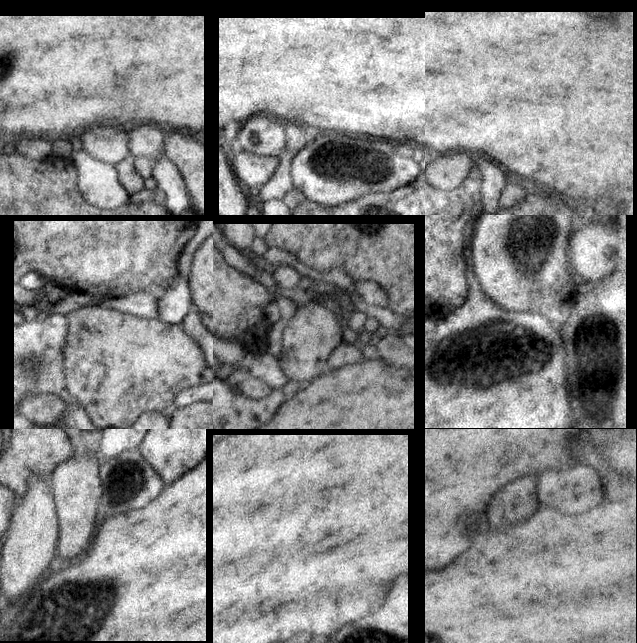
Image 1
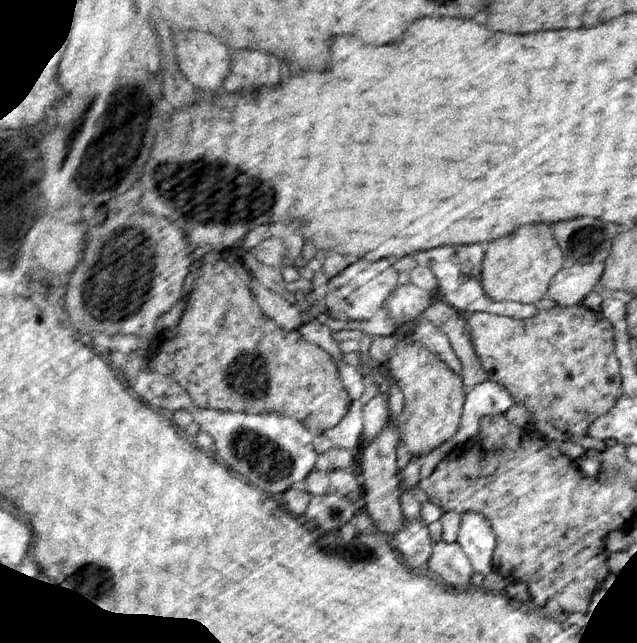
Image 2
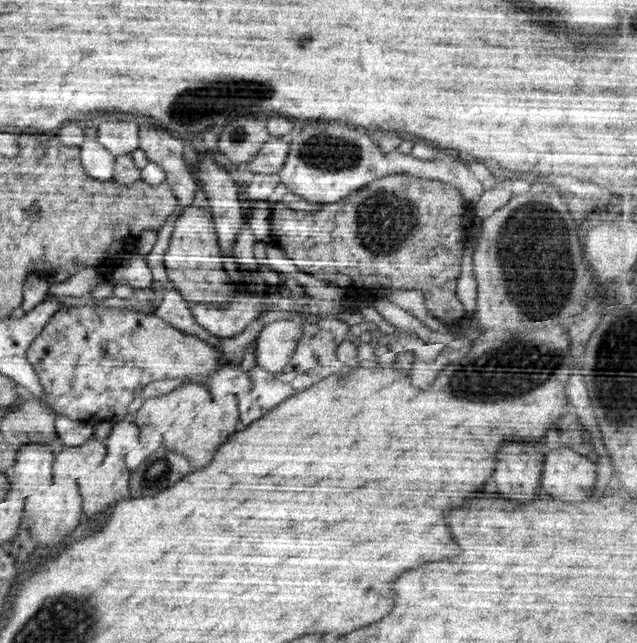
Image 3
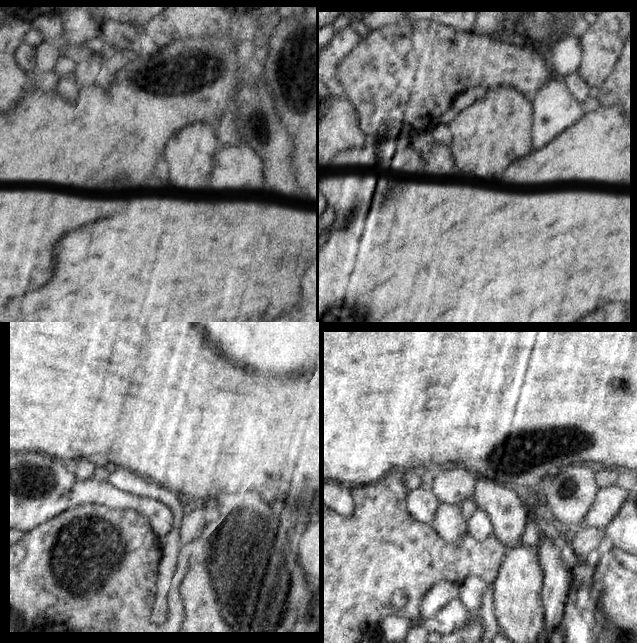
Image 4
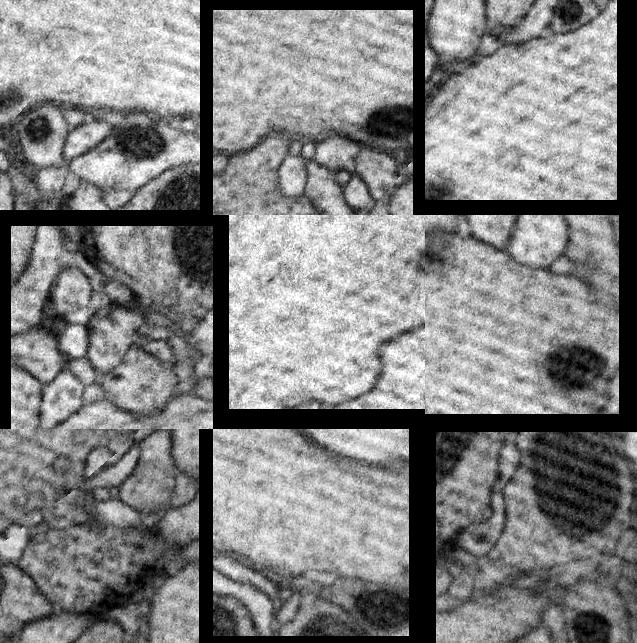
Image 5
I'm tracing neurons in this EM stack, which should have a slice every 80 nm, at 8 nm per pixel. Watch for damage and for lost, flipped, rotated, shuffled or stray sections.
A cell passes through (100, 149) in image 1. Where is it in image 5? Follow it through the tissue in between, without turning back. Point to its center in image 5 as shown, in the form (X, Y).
(337, 154)

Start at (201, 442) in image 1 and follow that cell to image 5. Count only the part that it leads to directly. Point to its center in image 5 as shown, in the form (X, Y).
(191, 610)

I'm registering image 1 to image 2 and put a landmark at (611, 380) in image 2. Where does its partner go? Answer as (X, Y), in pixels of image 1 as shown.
(70, 371)

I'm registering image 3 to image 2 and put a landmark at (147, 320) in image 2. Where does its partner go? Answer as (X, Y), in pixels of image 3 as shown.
(490, 224)

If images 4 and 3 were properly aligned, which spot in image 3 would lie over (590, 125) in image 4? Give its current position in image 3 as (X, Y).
(299, 403)

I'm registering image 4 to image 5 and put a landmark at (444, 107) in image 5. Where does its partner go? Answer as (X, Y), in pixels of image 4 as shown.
(335, 242)

